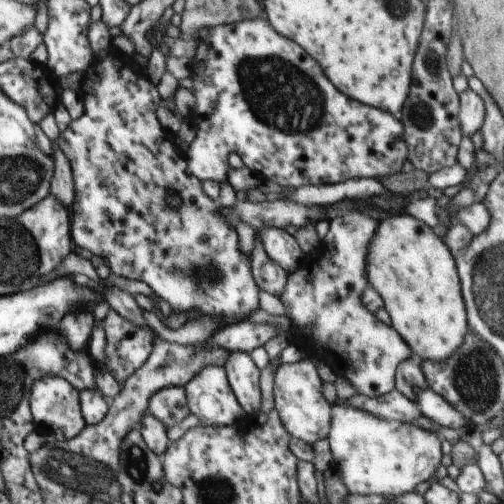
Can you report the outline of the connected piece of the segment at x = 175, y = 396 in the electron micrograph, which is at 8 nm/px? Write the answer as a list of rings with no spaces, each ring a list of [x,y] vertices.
[[[168,387],[151,396],[148,412],[169,429],[180,424],[190,413],[184,387]]]

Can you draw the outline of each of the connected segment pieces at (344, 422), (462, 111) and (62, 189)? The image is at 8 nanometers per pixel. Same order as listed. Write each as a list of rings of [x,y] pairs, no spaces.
[[[335,403],[331,407],[331,425],[327,439],[340,479],[349,494],[400,496],[422,490],[430,483],[434,470],[441,464],[442,441],[433,431],[398,421],[387,421]]]
[[[467,89],[459,94],[459,123],[463,136],[472,137],[481,130],[485,117],[485,104],[479,94]]]
[[[53,140],[53,158],[56,160],[56,172],[53,174],[52,190],[68,210],[73,210],[75,182],[70,159],[63,153],[60,145]]]

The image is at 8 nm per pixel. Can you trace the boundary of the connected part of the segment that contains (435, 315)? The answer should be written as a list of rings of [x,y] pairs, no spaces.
[[[407,214],[380,220],[366,255],[366,276],[369,285],[382,297],[384,308],[391,316],[392,328],[422,360],[446,360],[464,342],[469,330],[461,280],[455,258],[436,229]]]

